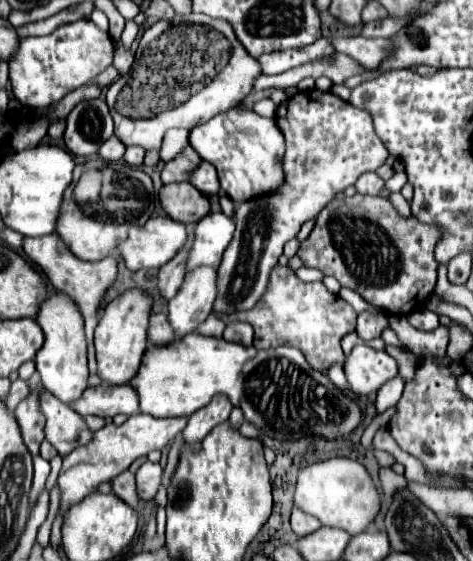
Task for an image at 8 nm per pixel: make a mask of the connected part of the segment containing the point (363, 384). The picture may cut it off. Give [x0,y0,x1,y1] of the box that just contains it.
[345,344,397,394]

